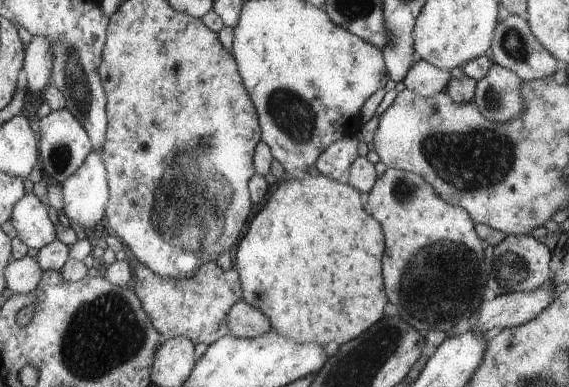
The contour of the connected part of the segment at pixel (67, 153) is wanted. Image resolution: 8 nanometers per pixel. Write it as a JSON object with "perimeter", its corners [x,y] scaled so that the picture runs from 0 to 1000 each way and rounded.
{"perimeter":[[[118,279],[90,287],[69,313],[72,434],[79,457],[109,475],[125,452],[132,450],[149,411],[162,395],[162,362],[155,336],[146,326],[134,297]]]}

